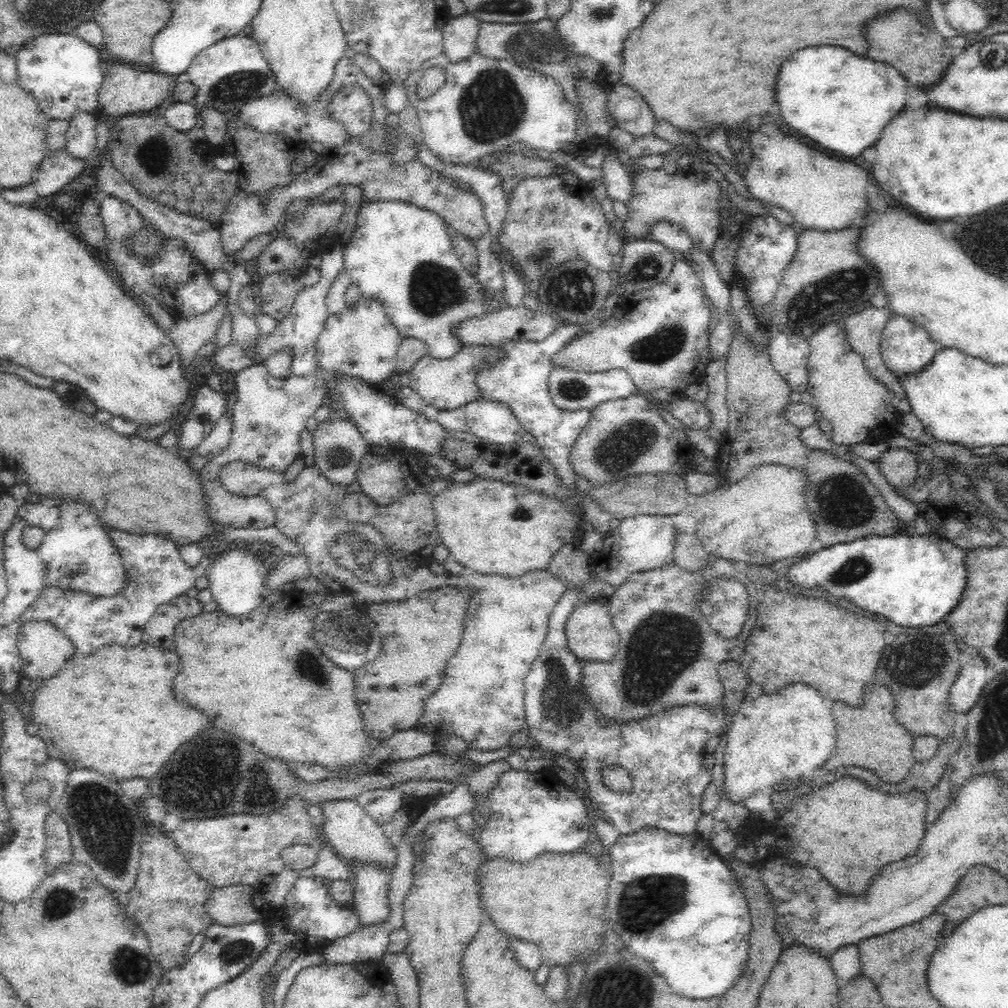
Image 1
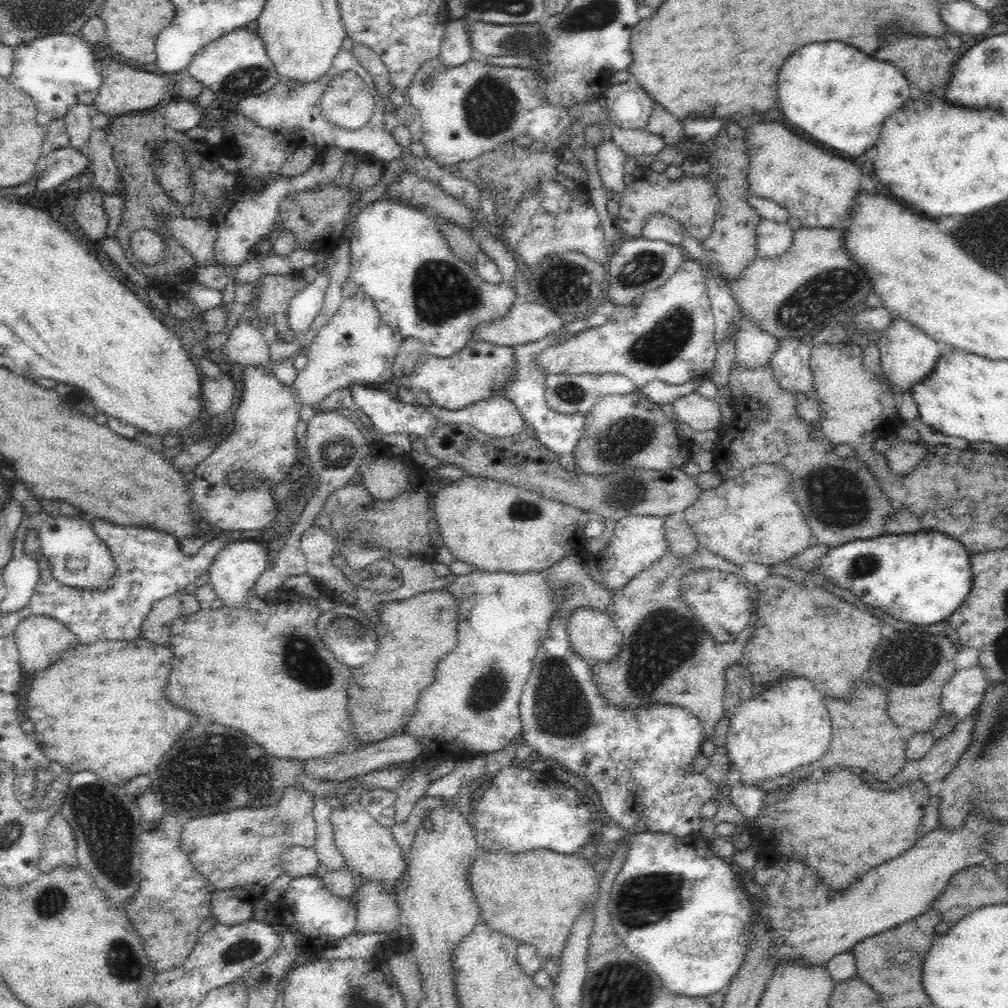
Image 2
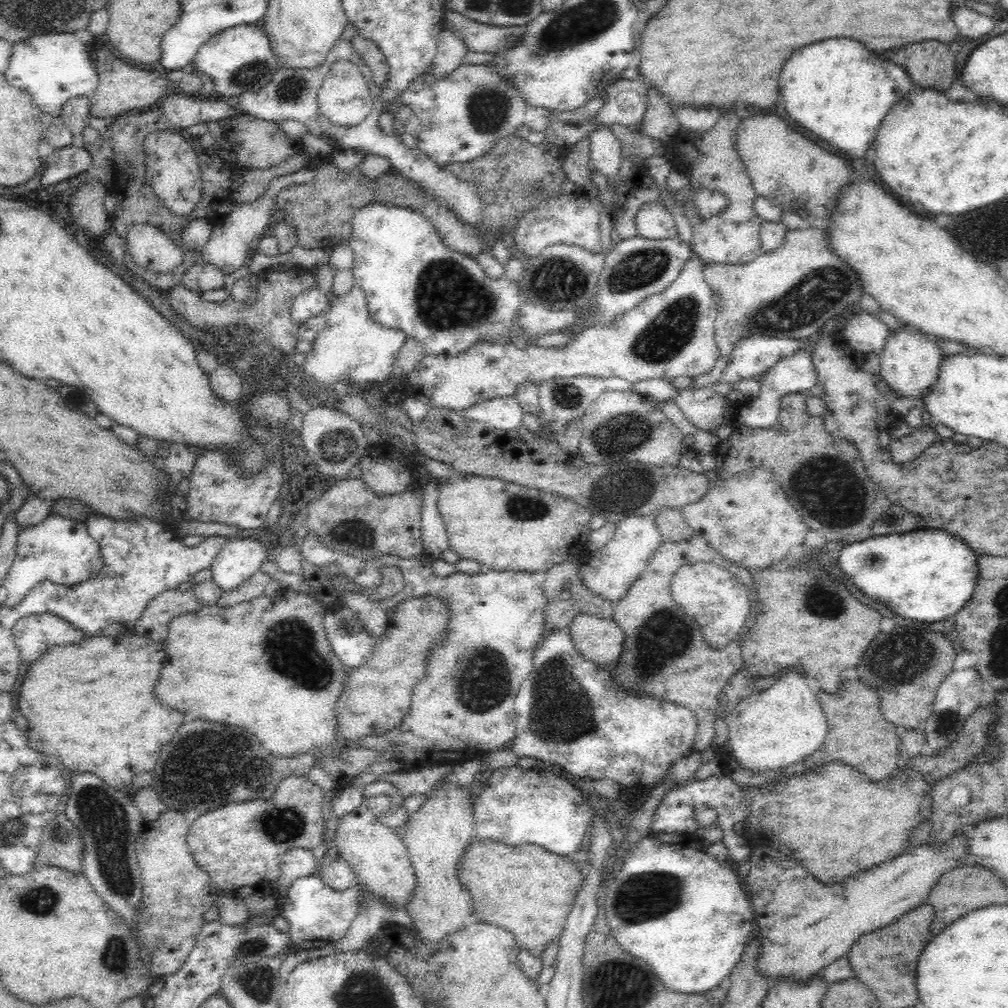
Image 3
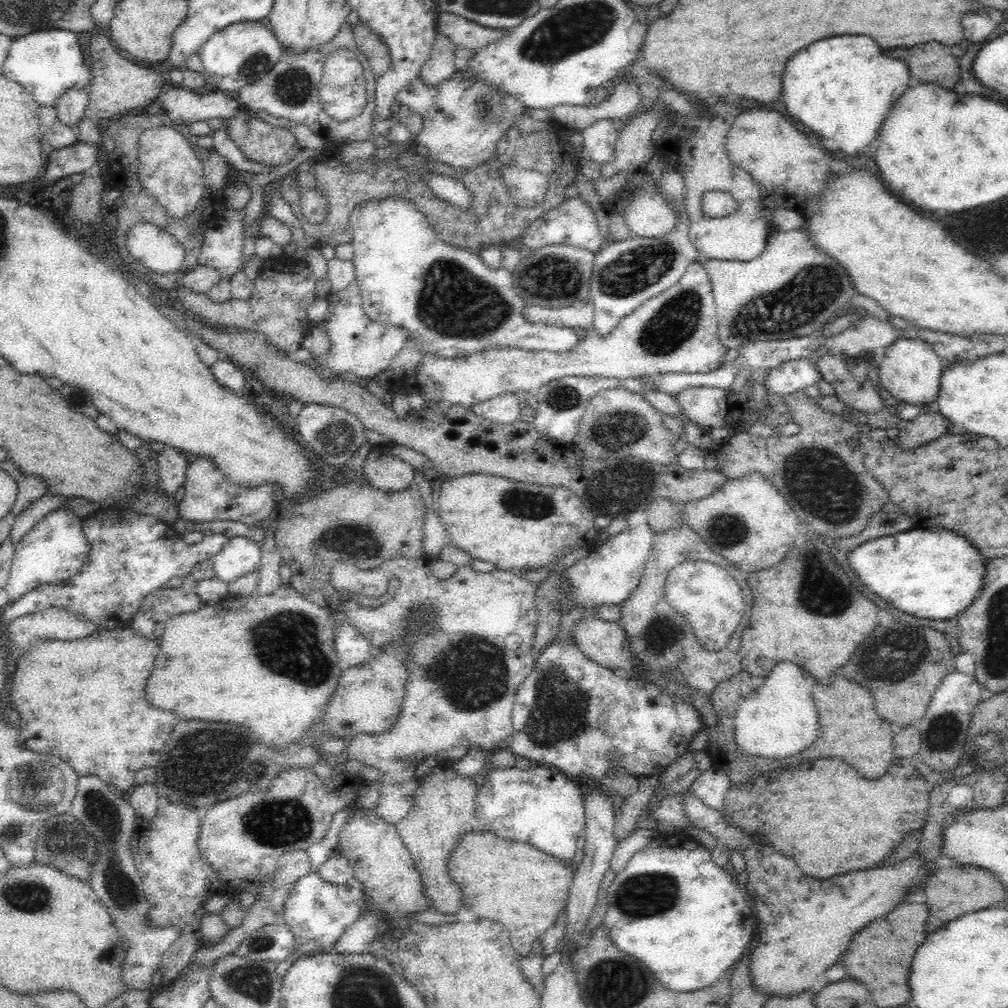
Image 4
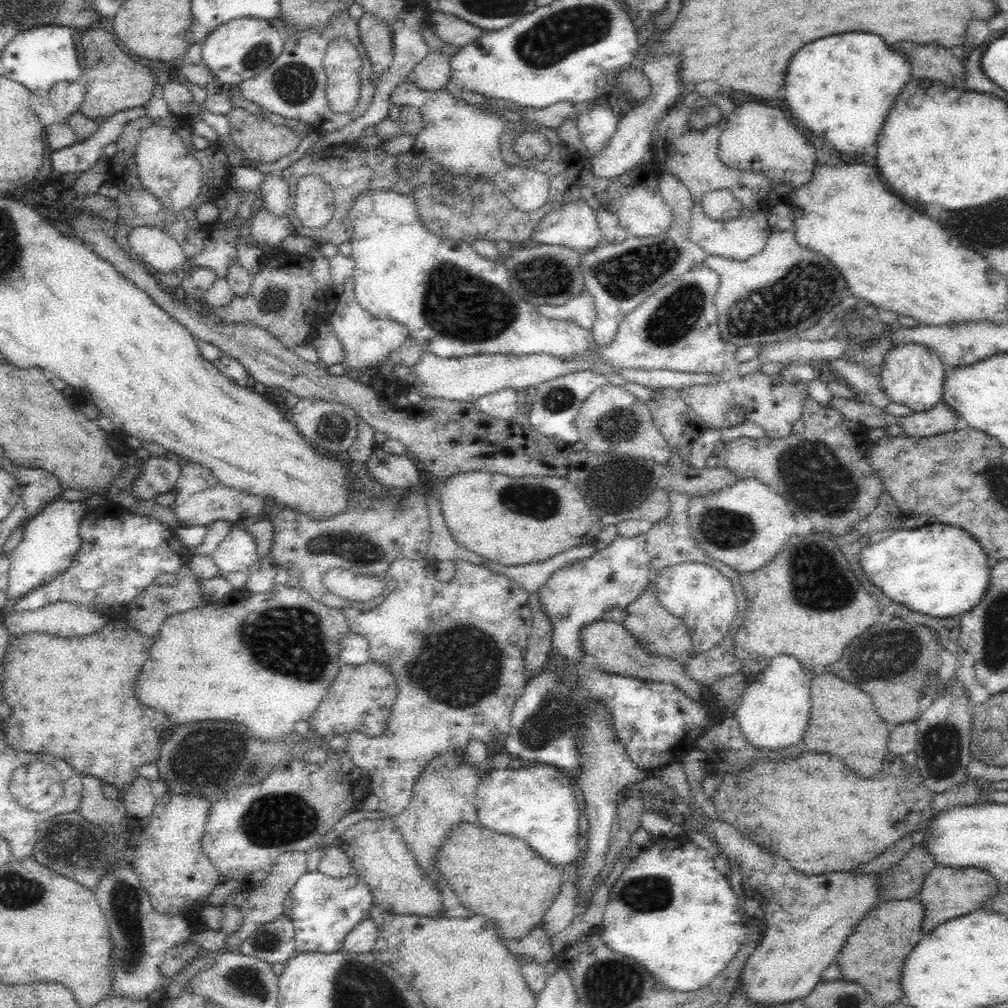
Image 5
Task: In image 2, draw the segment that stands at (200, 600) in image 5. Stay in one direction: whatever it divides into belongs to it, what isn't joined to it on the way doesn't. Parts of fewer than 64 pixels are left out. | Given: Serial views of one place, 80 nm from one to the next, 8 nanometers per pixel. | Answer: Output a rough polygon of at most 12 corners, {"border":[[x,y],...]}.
{"border":[[178,591],[156,602],[141,637],[168,646],[176,618],[198,612],[197,597]]}

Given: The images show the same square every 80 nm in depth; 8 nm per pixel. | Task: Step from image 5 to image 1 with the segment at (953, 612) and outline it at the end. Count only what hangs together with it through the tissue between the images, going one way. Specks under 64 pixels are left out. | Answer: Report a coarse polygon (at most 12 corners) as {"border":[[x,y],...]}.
{"border":[[872,535],[784,573],[908,628],[948,615],[964,550]]}

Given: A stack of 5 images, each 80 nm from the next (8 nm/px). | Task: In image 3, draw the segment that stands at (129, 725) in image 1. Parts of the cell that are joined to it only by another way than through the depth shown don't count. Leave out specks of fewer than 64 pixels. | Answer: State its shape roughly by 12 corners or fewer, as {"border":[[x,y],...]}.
{"border":[[165,645],[52,647],[28,667],[28,745],[129,788],[184,714]]}

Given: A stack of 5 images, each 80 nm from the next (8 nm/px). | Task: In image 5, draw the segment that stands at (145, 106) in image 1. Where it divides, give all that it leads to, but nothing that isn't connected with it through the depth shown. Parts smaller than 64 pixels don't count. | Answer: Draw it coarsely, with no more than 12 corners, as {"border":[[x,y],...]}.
{"border":[[98,23],[82,33],[79,111],[101,120],[158,86]]}

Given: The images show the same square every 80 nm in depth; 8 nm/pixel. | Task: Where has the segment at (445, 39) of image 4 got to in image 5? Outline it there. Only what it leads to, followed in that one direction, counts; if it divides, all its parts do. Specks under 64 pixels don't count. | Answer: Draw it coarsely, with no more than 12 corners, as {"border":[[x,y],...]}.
{"border":[[431,51],[410,76],[424,90],[445,88],[452,60]]}

